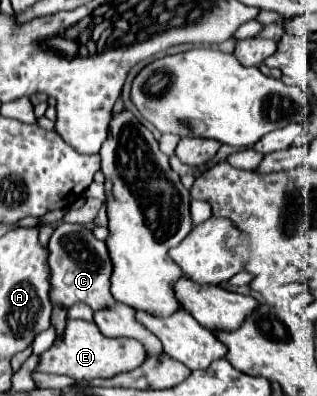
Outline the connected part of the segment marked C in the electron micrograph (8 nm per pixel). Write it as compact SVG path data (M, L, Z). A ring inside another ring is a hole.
M61 222L51 240L49 240L49 266L51 266L51 304L63 304L65 308L83 302L91 306L91 310L105 310L105 306L113 306L115 298L111 296L109 282L113 274L113 262L109 258L107 244L97 240L95 234L85 228L85 224L69 224Z

